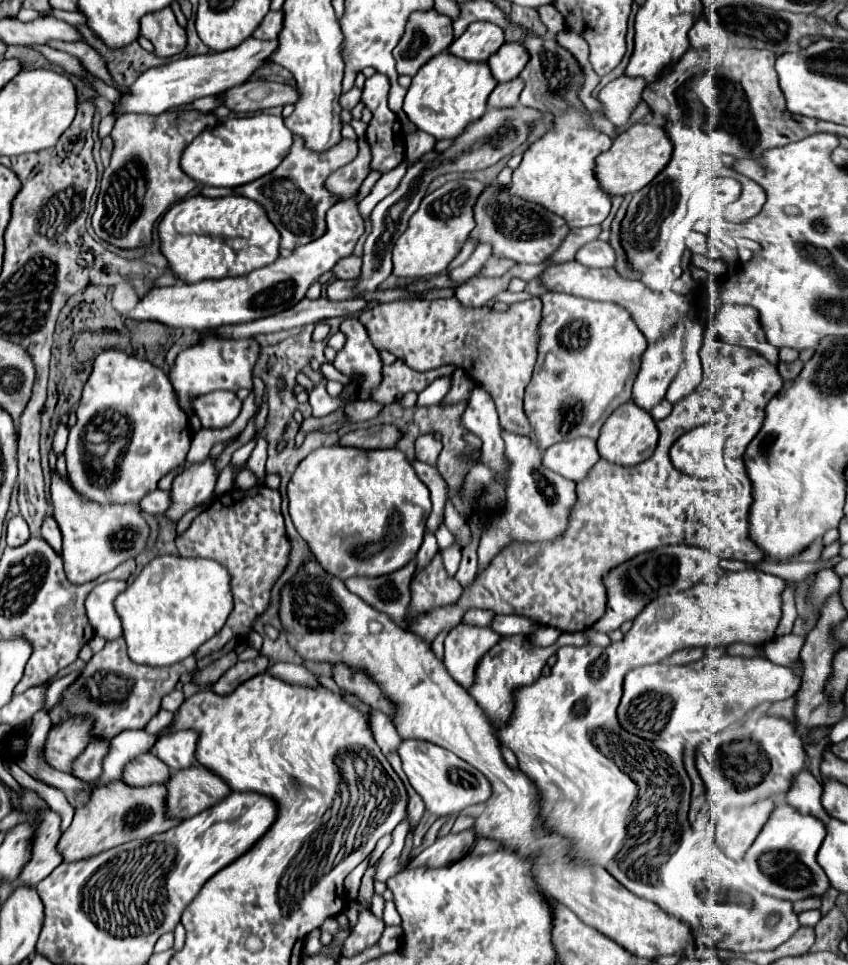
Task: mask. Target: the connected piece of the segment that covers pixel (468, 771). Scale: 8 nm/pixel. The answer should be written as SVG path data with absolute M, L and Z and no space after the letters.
M406 739L400 743L398 753L402 759L402 769L404 769L410 785L422 797L426 809L438 817L462 811L476 803L484 803L490 797L490 783L480 771L476 771L472 765L464 763L454 753L450 753L434 743Z

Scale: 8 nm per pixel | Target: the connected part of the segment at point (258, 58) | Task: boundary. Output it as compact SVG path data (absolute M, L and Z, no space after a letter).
M254 37L246 39L246 43L238 45L236 49L228 49L222 53L206 53L186 59L176 59L172 63L148 69L138 77L138 81L130 87L132 95L122 97L124 113L150 113L160 115L170 107L178 107L184 103L192 103L194 99L218 95L226 89L242 85L254 75L258 69L270 63L272 53L278 49L278 39L274 41L258 41Z

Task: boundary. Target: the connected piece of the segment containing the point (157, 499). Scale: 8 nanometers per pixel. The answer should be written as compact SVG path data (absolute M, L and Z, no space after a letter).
M152 491L140 501L140 509L148 515L162 515L170 507L170 491Z

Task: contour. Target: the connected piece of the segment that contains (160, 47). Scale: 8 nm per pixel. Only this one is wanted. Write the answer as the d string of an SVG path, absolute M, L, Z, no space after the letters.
M170 7L142 17L142 35L154 43L158 57L172 57L184 51L186 47L186 29L178 25Z

